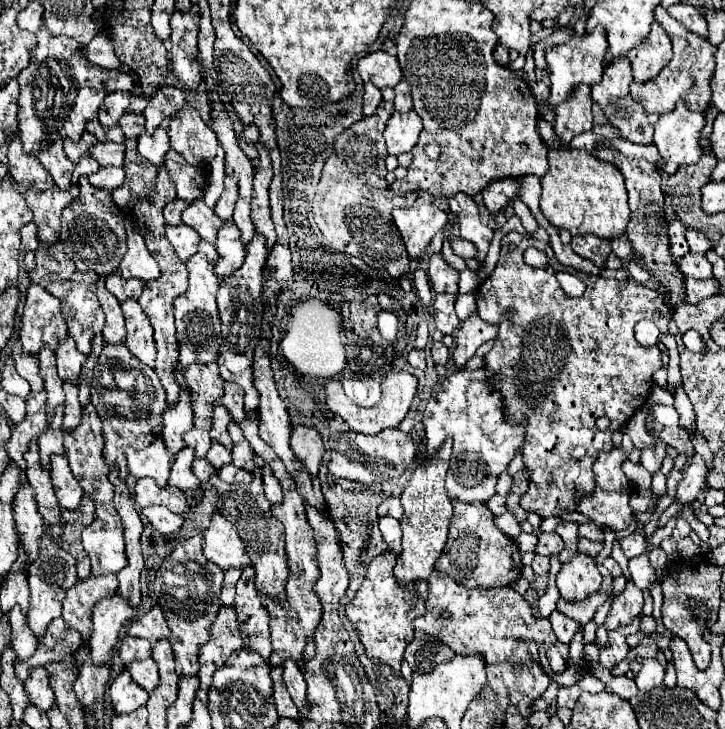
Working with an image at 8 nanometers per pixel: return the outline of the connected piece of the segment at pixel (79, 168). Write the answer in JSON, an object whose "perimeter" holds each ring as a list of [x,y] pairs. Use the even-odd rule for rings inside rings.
{"perimeter":[[[86,155],[86,157],[82,157],[80,159],[80,163],[74,167],[74,173],[72,173],[72,179],[74,181],[78,181],[82,175],[86,175],[86,177],[90,177],[92,173],[96,173],[100,167],[98,167],[98,163],[94,163],[94,159],[90,159],[90,155]]]}

